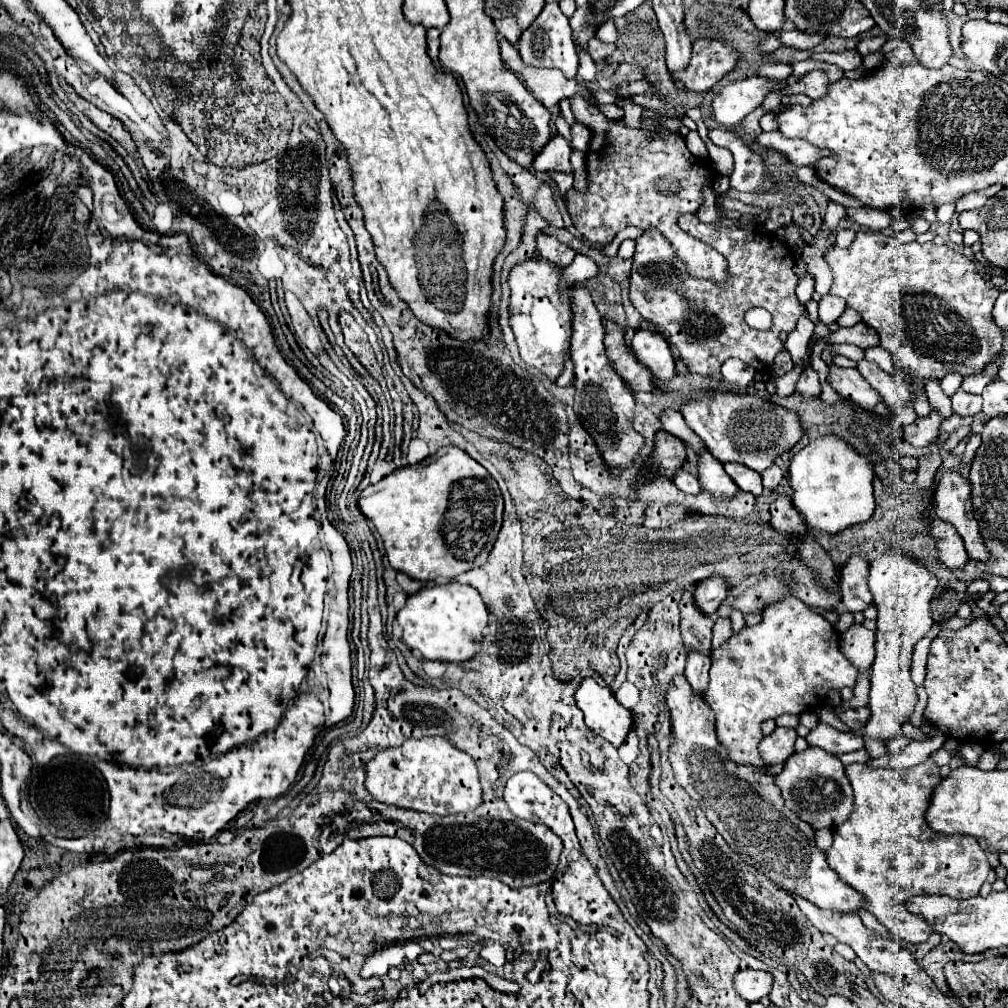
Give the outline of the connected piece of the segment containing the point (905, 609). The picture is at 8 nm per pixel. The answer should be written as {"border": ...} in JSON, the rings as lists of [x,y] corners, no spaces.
{"border":[[[889,550],[871,564],[869,588],[879,616],[875,632],[877,654],[871,666],[871,694],[869,694],[871,718],[863,728],[863,734],[891,742],[899,734],[901,724],[909,720],[917,704],[917,692],[911,680],[911,656],[913,656],[913,646],[933,626],[933,614],[929,602],[935,594],[937,578],[927,568],[919,566],[913,558],[897,554],[897,550]]]}

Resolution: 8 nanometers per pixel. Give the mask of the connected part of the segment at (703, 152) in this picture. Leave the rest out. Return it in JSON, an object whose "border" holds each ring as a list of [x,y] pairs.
{"border":[[[690,131],[685,137],[685,143],[689,151],[697,157],[708,158],[709,154],[705,143],[700,138],[697,131]]]}

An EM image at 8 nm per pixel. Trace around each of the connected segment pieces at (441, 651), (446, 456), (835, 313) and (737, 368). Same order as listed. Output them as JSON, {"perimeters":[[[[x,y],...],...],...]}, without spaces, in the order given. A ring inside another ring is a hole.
{"perimeters":[[[[449,582],[425,586],[417,594],[407,598],[407,604],[397,614],[397,622],[403,628],[403,642],[425,660],[465,662],[481,650],[481,630],[487,626],[487,606],[481,594],[467,584]],[[431,630],[437,630],[437,638]]],[[[455,446],[441,448],[421,464],[399,468],[377,484],[367,486],[359,496],[359,508],[379,530],[389,564],[397,572],[405,572],[423,582],[441,578],[451,580],[461,572],[483,566],[497,540],[503,518],[503,498],[497,482],[479,462]]],[[[827,294],[819,302],[819,320],[823,320],[825,324],[831,324],[831,322],[835,322],[843,314],[843,310],[845,310],[843,298]]],[[[735,358],[727,360],[723,364],[721,372],[723,372],[723,380],[729,382],[733,388],[745,388],[755,376],[755,370],[751,366],[747,366],[745,362],[735,360]]]]}

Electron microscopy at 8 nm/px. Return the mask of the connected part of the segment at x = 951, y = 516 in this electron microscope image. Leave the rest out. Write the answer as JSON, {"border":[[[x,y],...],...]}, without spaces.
{"border":[[[943,470],[935,490],[935,514],[957,528],[971,558],[985,562],[987,548],[983,544],[983,538],[979,536],[979,524],[973,516],[969,494],[971,486],[967,478],[963,478],[955,470]]]}

